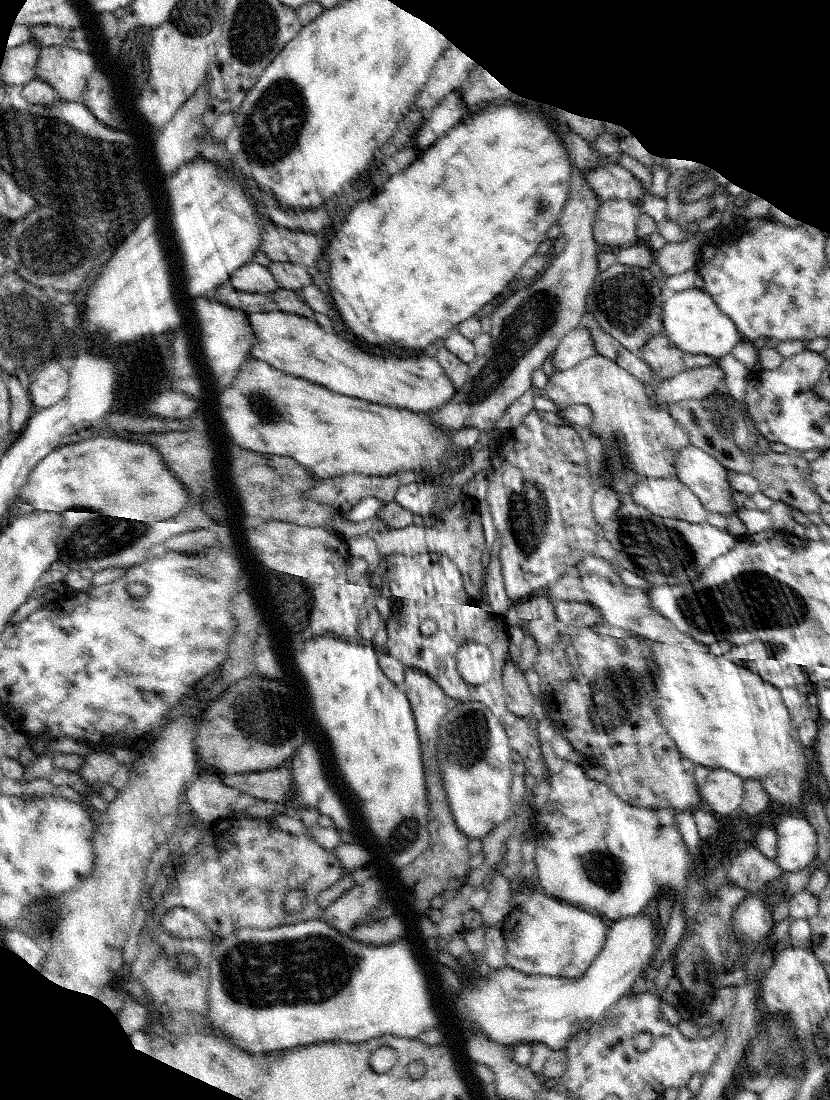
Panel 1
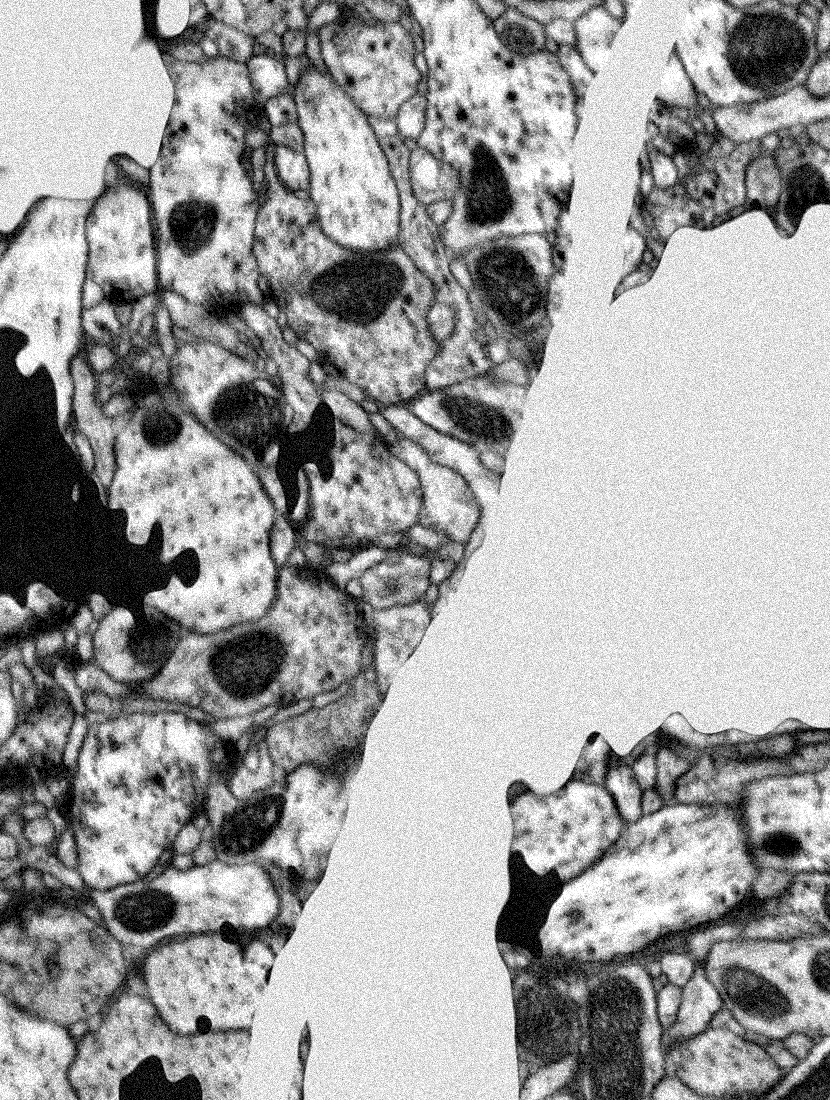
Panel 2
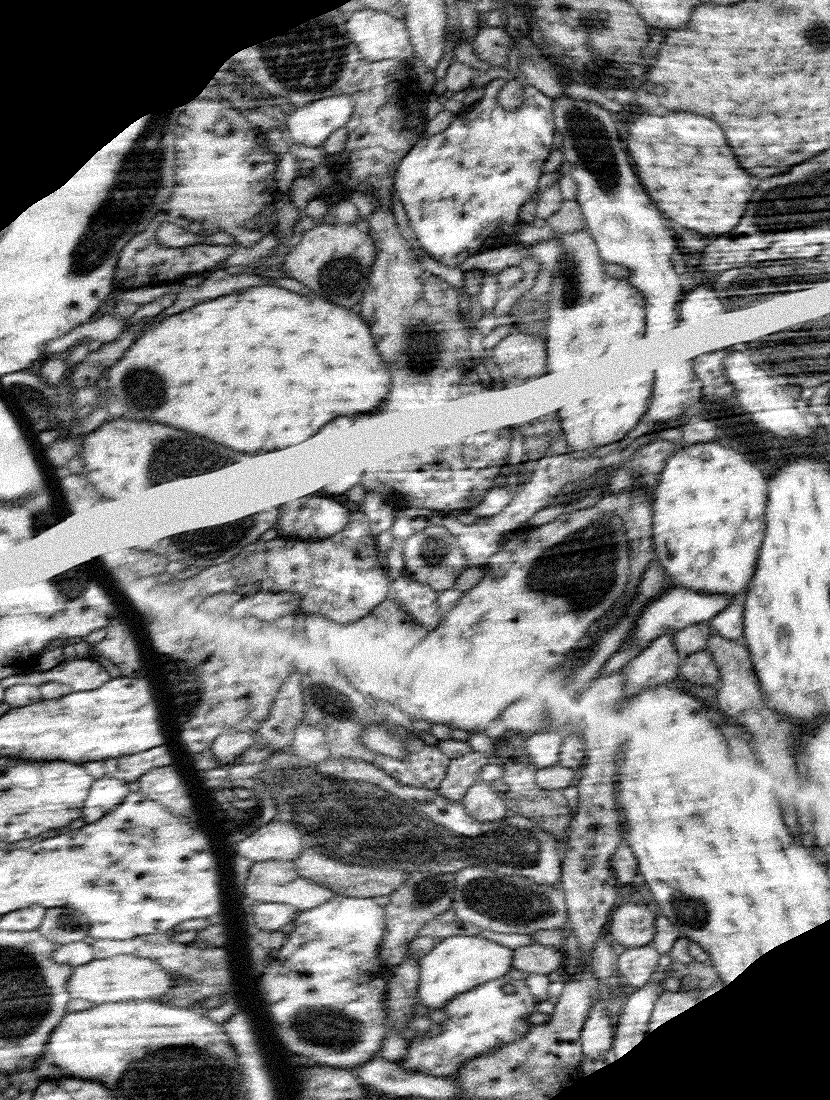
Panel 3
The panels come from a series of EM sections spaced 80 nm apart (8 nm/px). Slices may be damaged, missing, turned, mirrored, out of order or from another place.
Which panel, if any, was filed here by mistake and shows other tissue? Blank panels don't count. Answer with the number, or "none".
none

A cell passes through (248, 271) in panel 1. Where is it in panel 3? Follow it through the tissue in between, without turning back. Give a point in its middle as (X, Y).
(676, 608)

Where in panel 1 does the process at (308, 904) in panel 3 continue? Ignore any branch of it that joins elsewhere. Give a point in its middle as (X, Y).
(701, 473)

